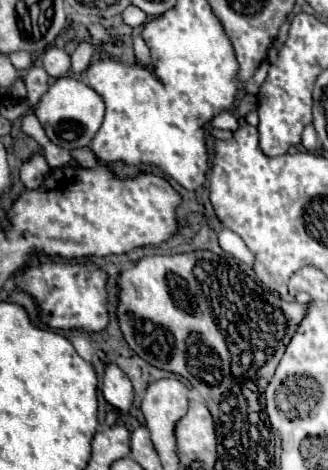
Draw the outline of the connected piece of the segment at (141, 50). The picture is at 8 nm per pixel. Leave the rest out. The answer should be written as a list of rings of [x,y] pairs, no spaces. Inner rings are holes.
[[[136,35],[136,37],[132,37],[132,41],[134,41],[134,51],[136,51],[136,57],[138,57],[144,65],[150,65],[150,55],[148,55],[148,47],[146,47],[144,39],[142,39],[140,35]]]

